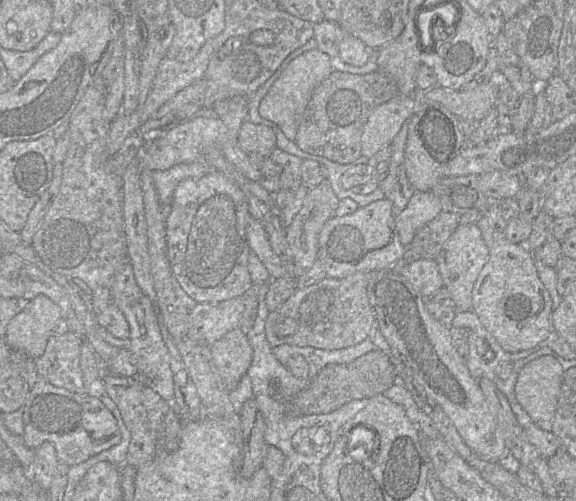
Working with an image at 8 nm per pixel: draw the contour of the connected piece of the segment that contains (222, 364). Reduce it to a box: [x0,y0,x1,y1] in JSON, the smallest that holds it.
[210,327,253,391]

